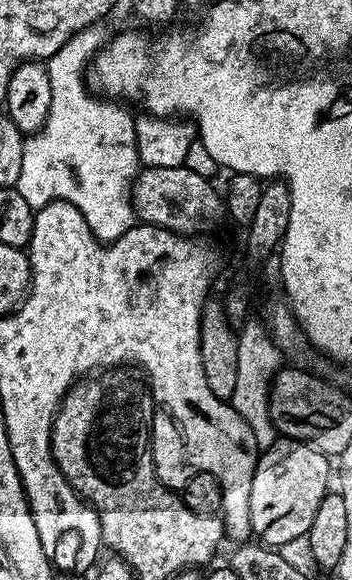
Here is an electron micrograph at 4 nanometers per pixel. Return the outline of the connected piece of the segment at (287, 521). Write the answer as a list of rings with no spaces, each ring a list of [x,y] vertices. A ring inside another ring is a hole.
[[[279,437],[258,457],[255,466],[254,479],[250,486],[250,522],[253,535],[265,547],[284,548],[298,539],[307,537],[310,526],[329,490],[331,459],[320,451],[301,440],[288,437]]]

